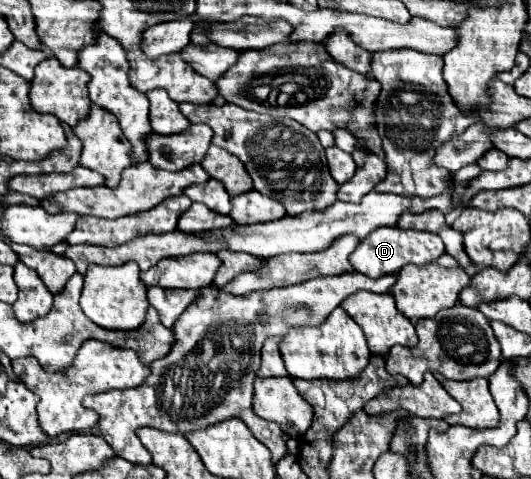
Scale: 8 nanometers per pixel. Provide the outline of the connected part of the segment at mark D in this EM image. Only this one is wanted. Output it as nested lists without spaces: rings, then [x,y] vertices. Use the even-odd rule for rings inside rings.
[[[378,228],[368,234],[366,240],[358,244],[354,254],[350,254],[350,264],[356,272],[366,274],[368,278],[380,278],[382,274],[396,274],[406,264],[430,264],[436,262],[444,254],[444,242],[438,234],[418,232],[418,230],[402,230],[402,228]]]

